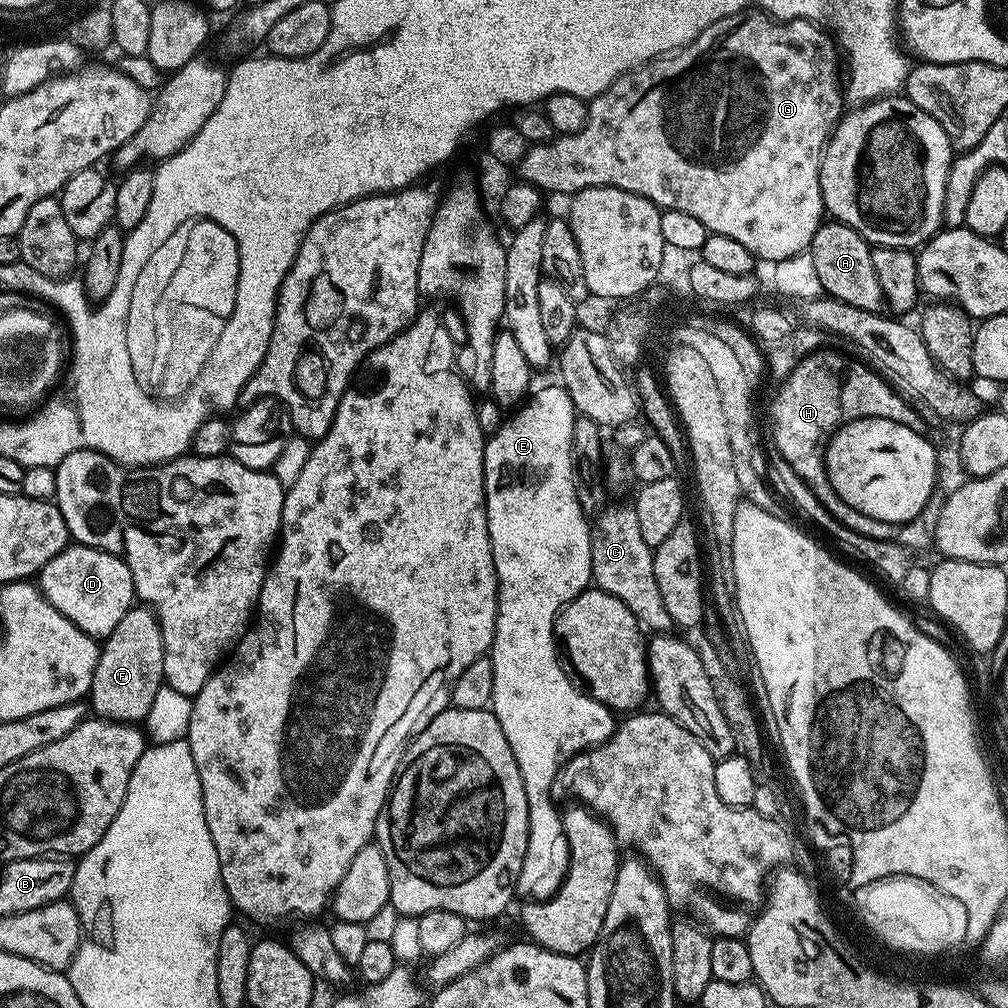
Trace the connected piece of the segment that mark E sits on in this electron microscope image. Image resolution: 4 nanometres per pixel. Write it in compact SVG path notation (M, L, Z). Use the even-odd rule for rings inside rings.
M553 382L549 388L540 388L535 392L536 389L509 415L513 415L509 420L507 417L501 423L498 431L491 433L487 437L484 445L484 508L488 511L488 533L490 534L492 553L494 554L496 585L500 591L500 595L496 598L496 633L492 639L490 649L492 665L494 666L494 692L490 710L498 718L498 726L502 726L502 734L506 734L506 742L510 742L510 750L514 754L514 762L518 762L518 770L522 774L522 786L526 790L528 841L526 842L526 856L522 862L522 870L518 874L518 882L516 883L516 896L523 898L525 901L549 900L562 886L562 882L568 873L568 843L564 833L564 818L561 809L559 807L556 809L554 801L544 800L548 796L548 791L552 788L552 783L556 780L556 775L560 772L560 767L571 762L579 752L586 752L589 748L594 748L598 744L605 744L612 737L612 733L615 732L618 723L612 709L607 708L605 704L598 702L593 696L589 696L587 692L577 688L572 683L570 677L564 673L564 666L558 655L558 641L555 635L556 618L560 615L560 609L570 603L579 592L585 591L593 583L591 570L592 528L590 527L589 517L576 497L574 478L572 477L571 442L574 434L574 422L578 415L577 410L572 404L570 394L559 383Z

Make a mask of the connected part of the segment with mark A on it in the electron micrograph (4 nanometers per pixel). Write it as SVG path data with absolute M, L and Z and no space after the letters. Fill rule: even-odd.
M821 223L820 229L814 234L810 249L814 270L818 270L818 278L822 282L824 292L833 300L841 300L862 310L880 312L884 295L882 286L878 286L878 274L874 270L872 248L868 241L849 224L828 223Z

